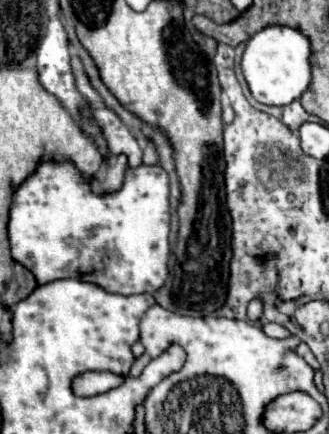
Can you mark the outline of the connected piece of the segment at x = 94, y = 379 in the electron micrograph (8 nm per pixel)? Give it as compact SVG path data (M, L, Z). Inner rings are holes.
M86 371L72 379L72 391L78 397L92 397L98 393L98 387L104 387L104 381L108 381L106 371L102 371L102 373Z

